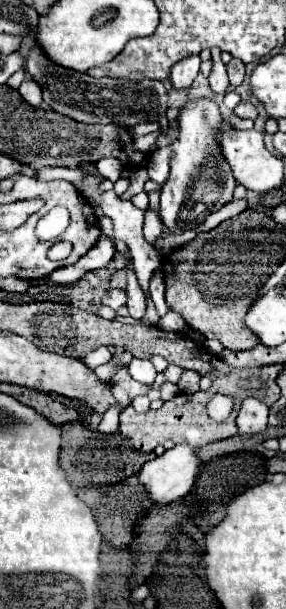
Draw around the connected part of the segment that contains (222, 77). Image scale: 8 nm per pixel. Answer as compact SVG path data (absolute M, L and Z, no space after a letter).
M212 47L210 51L213 66L211 75L209 75L209 87L211 87L215 93L225 93L227 87L229 87L229 79L227 79L225 65L221 63L221 51L217 47Z

